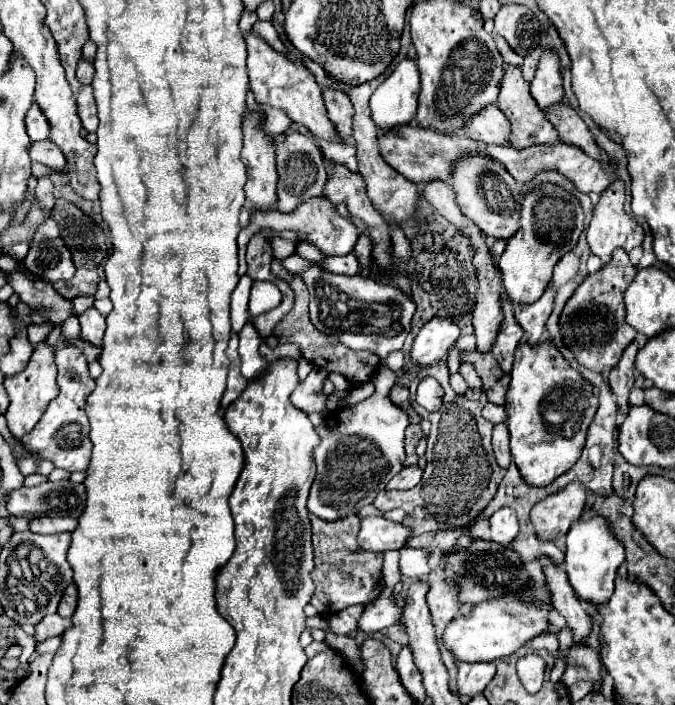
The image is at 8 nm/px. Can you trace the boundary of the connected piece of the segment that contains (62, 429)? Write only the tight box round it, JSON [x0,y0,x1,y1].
[22,348,96,472]

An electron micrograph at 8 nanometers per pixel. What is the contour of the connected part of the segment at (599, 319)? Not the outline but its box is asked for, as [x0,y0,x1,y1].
[560,248,636,372]

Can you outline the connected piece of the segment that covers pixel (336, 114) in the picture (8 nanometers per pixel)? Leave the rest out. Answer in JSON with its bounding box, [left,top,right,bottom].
[322,88,354,144]

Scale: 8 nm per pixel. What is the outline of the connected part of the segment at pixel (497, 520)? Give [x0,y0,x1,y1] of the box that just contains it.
[490,508,518,544]

